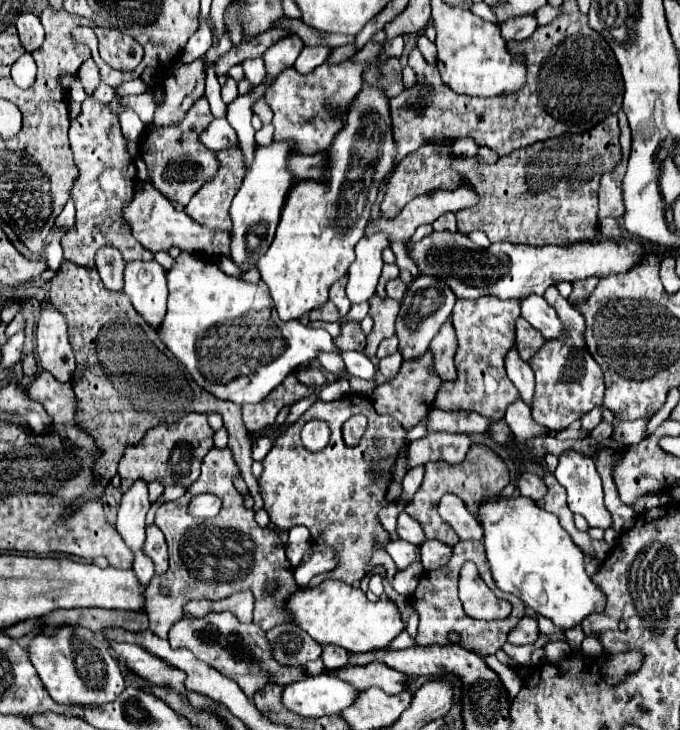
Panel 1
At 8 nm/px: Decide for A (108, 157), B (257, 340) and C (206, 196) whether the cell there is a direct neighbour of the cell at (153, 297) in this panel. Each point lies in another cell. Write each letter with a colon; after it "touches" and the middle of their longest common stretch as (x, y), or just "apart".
A: touches (140, 260)
B: touches (167, 299)
C: apart

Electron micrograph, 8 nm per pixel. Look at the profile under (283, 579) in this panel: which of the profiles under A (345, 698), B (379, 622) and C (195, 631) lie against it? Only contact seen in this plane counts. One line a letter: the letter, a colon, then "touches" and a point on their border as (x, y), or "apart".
A: apart
B: touches (284, 602)
C: touches (172, 625)

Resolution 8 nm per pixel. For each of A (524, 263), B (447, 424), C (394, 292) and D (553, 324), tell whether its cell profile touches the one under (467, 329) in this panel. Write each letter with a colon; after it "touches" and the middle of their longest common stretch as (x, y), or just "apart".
A: touches (489, 295)
B: touches (465, 410)
C: apart
D: touches (519, 308)

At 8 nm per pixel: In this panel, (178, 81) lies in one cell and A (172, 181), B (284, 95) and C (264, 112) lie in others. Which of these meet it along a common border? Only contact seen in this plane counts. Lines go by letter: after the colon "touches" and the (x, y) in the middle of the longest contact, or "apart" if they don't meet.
A: touches (181, 118)
B: apart
C: apart

